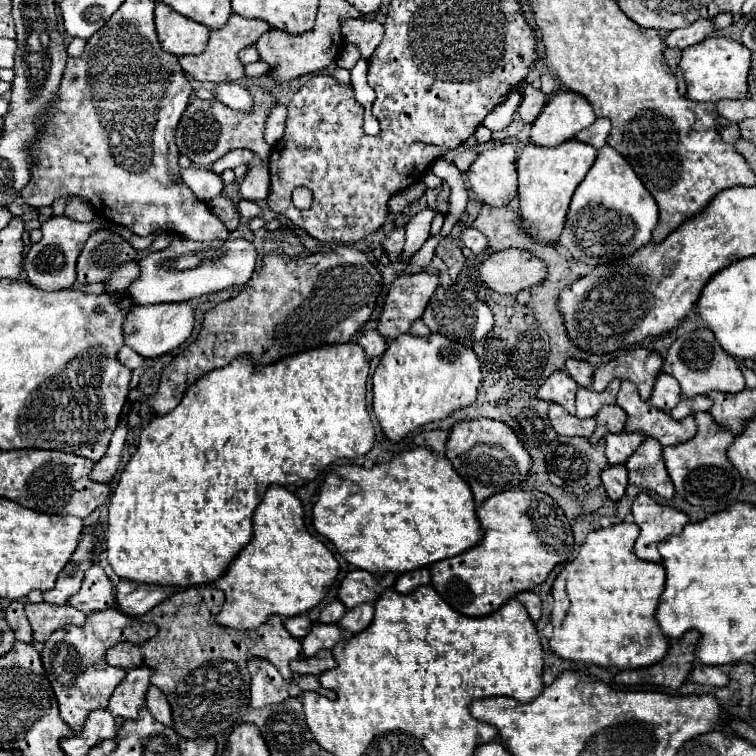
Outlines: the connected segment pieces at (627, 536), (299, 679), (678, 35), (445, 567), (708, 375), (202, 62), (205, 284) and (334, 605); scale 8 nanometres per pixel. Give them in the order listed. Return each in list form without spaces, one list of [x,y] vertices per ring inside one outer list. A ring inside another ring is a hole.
[[[634,522],[592,530],[576,560],[562,568],[556,582],[562,582],[570,606],[550,638],[550,648],[556,656],[622,670],[644,668],[664,656],[668,638],[660,632],[654,612],[664,590],[666,570],[662,564],[640,560],[634,554],[636,538],[638,526]]]
[[[250,658],[248,660],[250,670],[250,706],[262,708],[292,696],[300,696],[306,690],[314,690],[318,694],[324,694],[328,698],[336,698],[332,690],[326,690],[318,684],[318,678],[312,674],[294,676],[292,680],[284,680],[274,664],[270,664],[264,658]]]
[[[696,20],[694,24],[680,28],[680,30],[672,30],[666,38],[666,46],[668,48],[678,48],[684,50],[688,46],[694,46],[698,42],[702,42],[704,38],[708,38],[714,32],[712,22],[710,20]]]
[[[506,490],[498,492],[490,498],[486,498],[476,508],[480,526],[484,530],[482,540],[452,558],[434,562],[430,566],[432,586],[434,590],[444,598],[446,604],[450,604],[456,612],[464,616],[484,616],[498,610],[510,596],[524,592],[524,590],[536,590],[552,572],[552,568],[560,562],[566,562],[574,550],[574,536],[572,528],[564,516],[564,512],[556,506],[556,502],[542,492],[536,490]]]
[[[698,328],[690,334],[678,336],[666,358],[664,358],[664,372],[668,372],[670,376],[674,376],[680,382],[682,388],[682,396],[684,398],[692,398],[696,394],[708,394],[710,390],[720,390],[720,392],[740,392],[746,388],[744,384],[744,376],[738,368],[738,362],[734,356],[728,356],[720,344],[716,342],[716,338],[712,336],[712,332],[708,332],[706,328]]]
[[[230,14],[228,22],[220,30],[210,32],[210,42],[202,54],[180,56],[178,62],[188,76],[192,76],[194,80],[200,80],[200,82],[240,80],[240,78],[244,78],[244,64],[238,60],[238,52],[246,46],[252,46],[266,30],[270,30],[270,24],[260,18],[244,18],[240,14]]]
[[[174,236],[170,246],[160,252],[150,252],[140,260],[142,274],[126,294],[132,296],[134,304],[160,304],[160,302],[186,302],[202,294],[218,292],[230,286],[244,286],[256,270],[258,250],[252,242],[246,240],[212,240],[212,242],[194,242],[182,236]],[[188,256],[188,268],[186,268]]]
[[[340,600],[328,602],[322,608],[322,612],[320,612],[320,622],[324,622],[324,624],[336,624],[340,620],[340,616],[344,616],[344,612],[346,612],[346,606]]]

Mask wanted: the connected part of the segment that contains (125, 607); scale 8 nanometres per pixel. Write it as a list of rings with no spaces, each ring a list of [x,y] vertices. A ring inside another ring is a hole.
[[[122,580],[116,586],[116,602],[118,608],[130,616],[140,616],[160,604],[164,598],[180,592],[182,588],[170,588],[170,586],[160,586],[160,584],[140,584],[140,582],[130,582]]]

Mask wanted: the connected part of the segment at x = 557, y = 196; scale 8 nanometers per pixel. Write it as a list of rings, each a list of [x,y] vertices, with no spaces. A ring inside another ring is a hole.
[[[570,138],[556,148],[544,148],[528,142],[518,156],[518,200],[524,228],[540,242],[554,244],[564,226],[570,198],[596,160],[598,150],[590,144]]]

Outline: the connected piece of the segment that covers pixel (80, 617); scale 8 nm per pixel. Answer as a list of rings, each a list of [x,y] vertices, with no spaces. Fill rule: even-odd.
[[[40,602],[40,604],[26,604],[26,616],[32,624],[34,630],[34,640],[36,642],[44,642],[52,630],[56,628],[66,628],[70,624],[84,624],[86,614],[82,614],[80,610],[76,610],[70,604],[48,604],[48,602]]]

